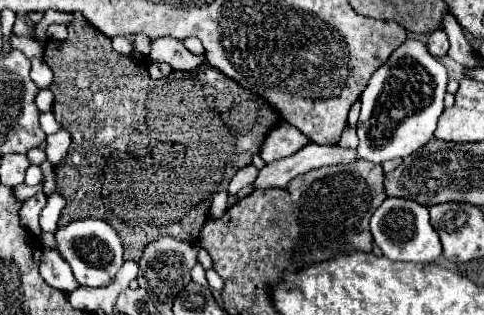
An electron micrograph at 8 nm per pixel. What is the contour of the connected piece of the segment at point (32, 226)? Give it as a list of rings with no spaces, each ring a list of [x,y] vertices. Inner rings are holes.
[[[38,192],[36,196],[28,198],[22,208],[20,208],[20,224],[34,236],[40,234],[40,224],[38,224],[38,216],[42,212],[42,208],[46,206],[46,194]]]

